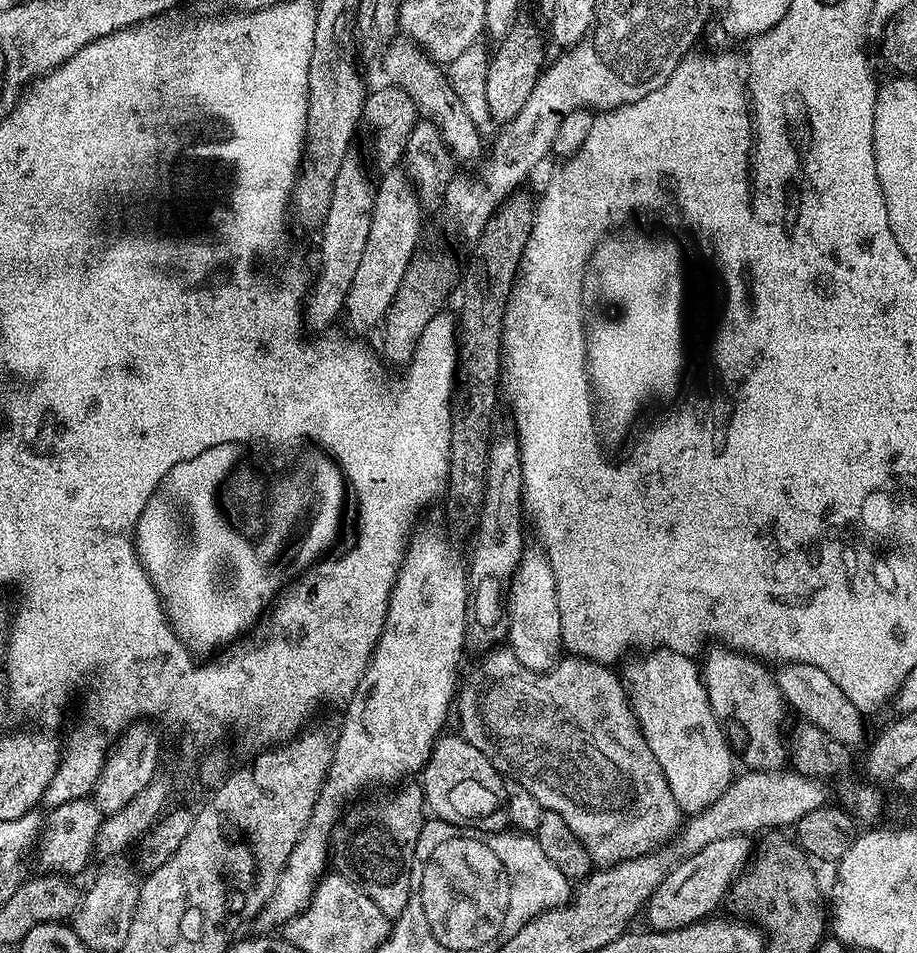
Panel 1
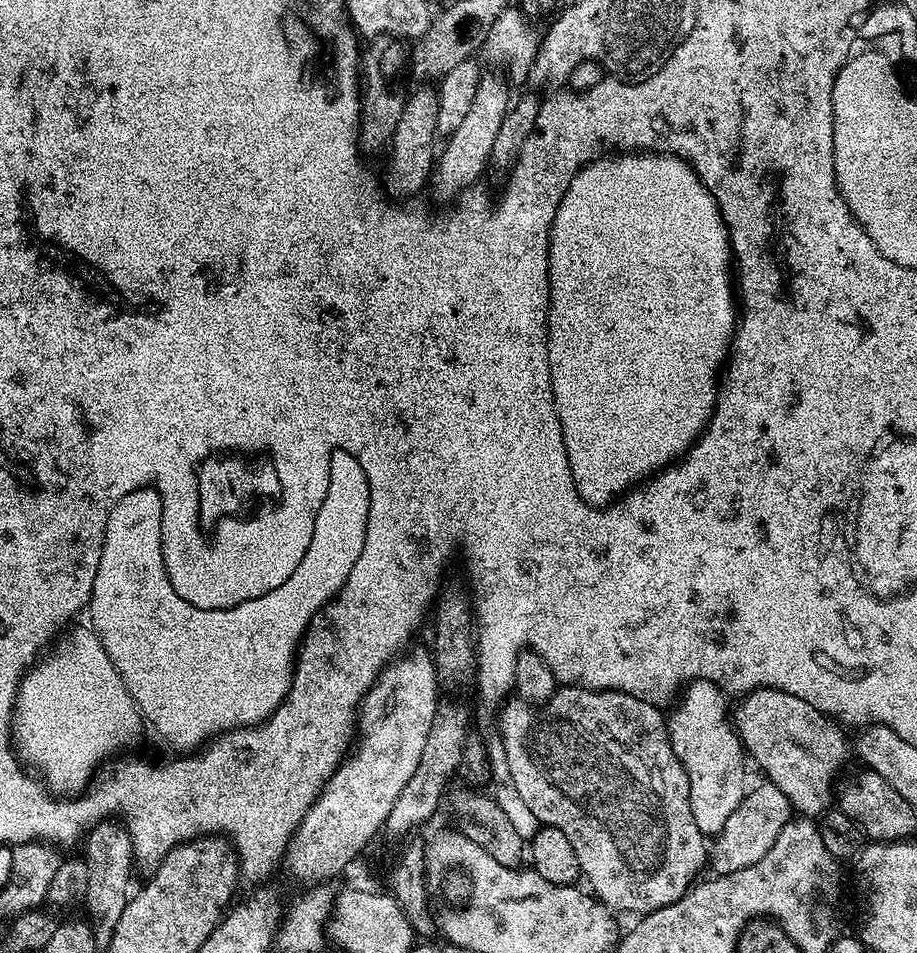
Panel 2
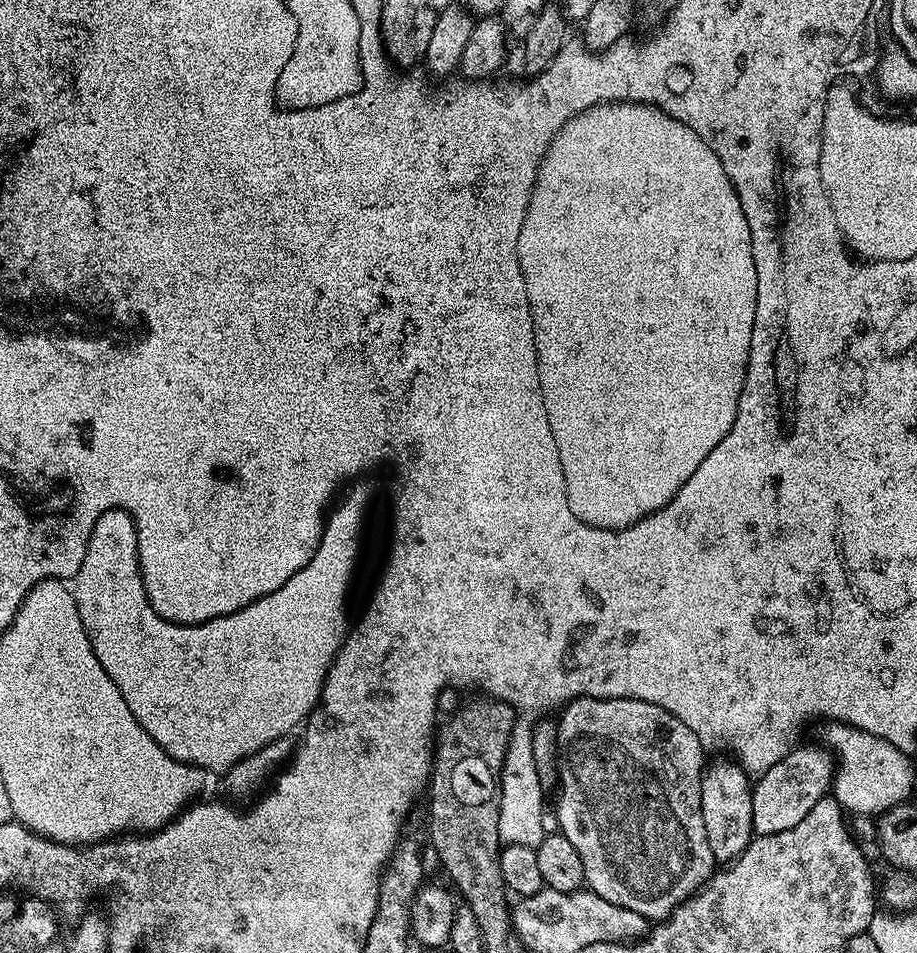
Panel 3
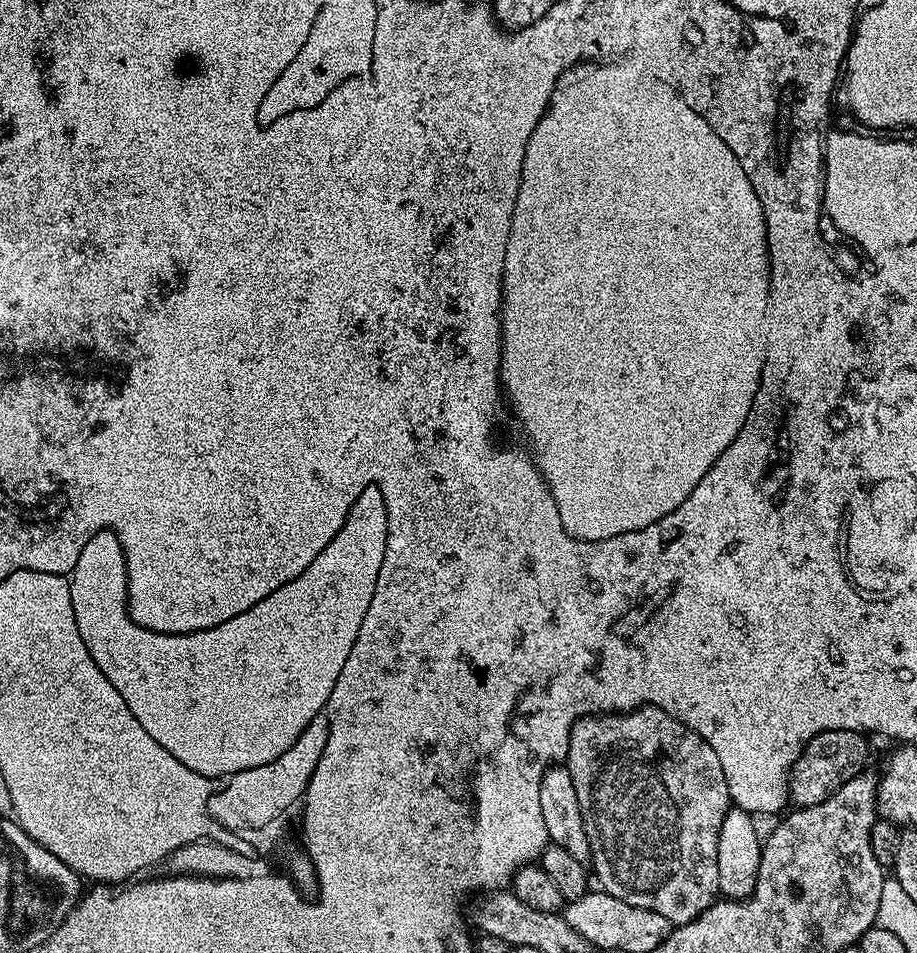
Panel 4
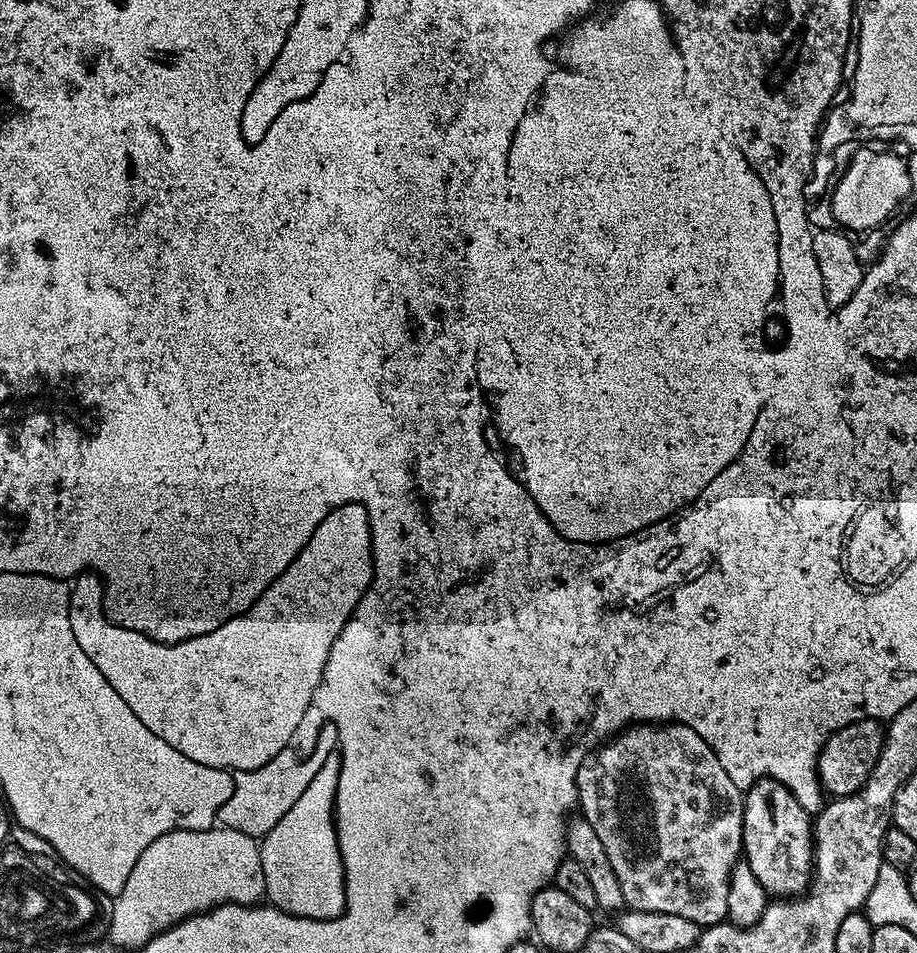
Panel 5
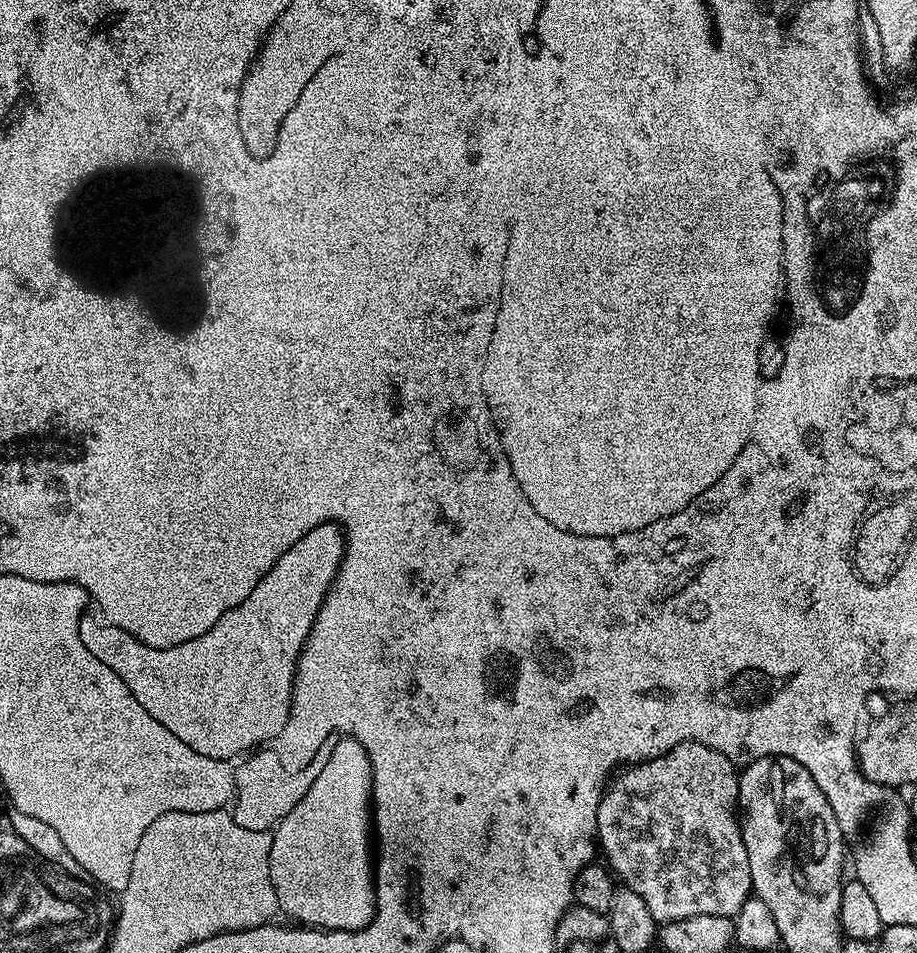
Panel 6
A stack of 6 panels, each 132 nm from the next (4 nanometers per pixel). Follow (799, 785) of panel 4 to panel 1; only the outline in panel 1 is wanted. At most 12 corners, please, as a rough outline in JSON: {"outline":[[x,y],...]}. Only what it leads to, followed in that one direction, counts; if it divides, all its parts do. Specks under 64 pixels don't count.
{"outline":[[749,837],[710,842],[665,872],[647,927],[711,917],[750,860]]}

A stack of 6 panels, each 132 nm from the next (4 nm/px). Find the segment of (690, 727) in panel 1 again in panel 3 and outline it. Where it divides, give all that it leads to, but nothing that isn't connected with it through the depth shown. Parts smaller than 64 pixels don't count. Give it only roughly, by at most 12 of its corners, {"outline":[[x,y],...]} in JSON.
{"outline":[[735,759],[707,765],[702,822],[717,862],[754,839],[752,784]]}

